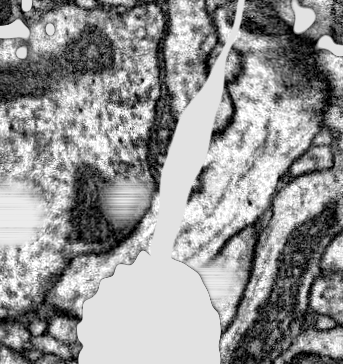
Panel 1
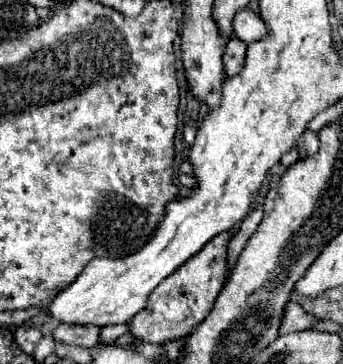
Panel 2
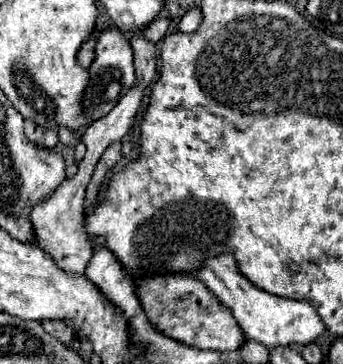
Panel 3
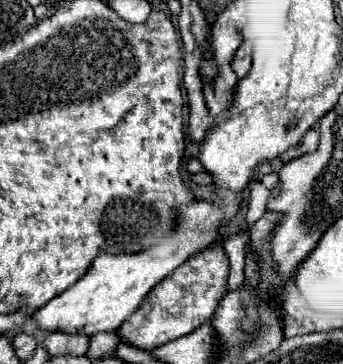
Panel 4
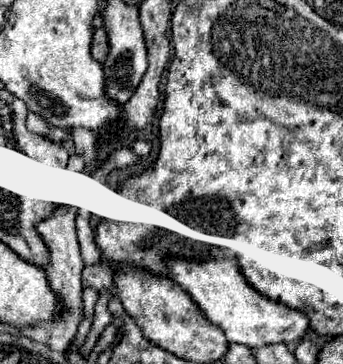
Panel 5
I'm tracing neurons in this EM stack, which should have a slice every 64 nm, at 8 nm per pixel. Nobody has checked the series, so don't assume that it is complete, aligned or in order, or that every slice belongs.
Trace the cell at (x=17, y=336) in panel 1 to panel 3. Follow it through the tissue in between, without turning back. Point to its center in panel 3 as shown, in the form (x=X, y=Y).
(x=312, y=354)

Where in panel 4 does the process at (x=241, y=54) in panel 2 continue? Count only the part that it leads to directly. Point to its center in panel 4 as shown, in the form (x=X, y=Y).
(x=242, y=63)

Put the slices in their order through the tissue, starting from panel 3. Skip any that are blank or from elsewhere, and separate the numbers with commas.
3, 5, 4, 2, 1

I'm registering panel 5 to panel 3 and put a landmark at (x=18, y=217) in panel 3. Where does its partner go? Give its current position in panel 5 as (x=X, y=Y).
(x=15, y=226)

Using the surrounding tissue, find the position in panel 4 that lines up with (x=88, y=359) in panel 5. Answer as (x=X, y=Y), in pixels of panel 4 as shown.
(x=257, y=347)

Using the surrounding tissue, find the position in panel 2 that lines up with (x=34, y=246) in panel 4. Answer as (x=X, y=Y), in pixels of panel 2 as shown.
(x=29, y=250)

